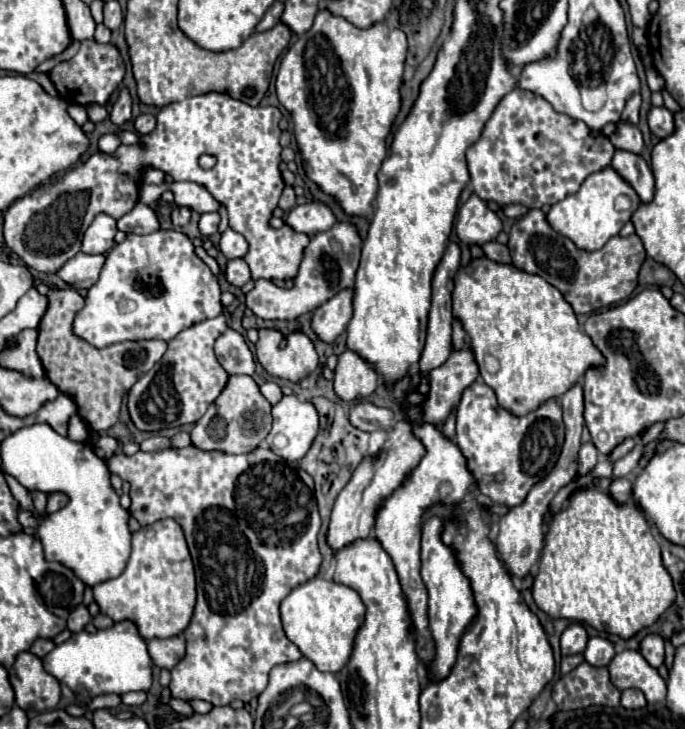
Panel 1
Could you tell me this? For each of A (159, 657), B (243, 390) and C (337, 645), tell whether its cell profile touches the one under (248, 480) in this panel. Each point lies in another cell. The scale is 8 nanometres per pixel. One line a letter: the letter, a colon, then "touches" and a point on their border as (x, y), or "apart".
A: touches (183, 654)
B: touches (225, 451)
C: touches (281, 616)

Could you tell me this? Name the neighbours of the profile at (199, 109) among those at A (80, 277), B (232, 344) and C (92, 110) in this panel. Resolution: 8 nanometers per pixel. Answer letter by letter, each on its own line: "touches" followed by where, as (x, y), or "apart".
A: touches (67, 260)
B: apart
C: apart

